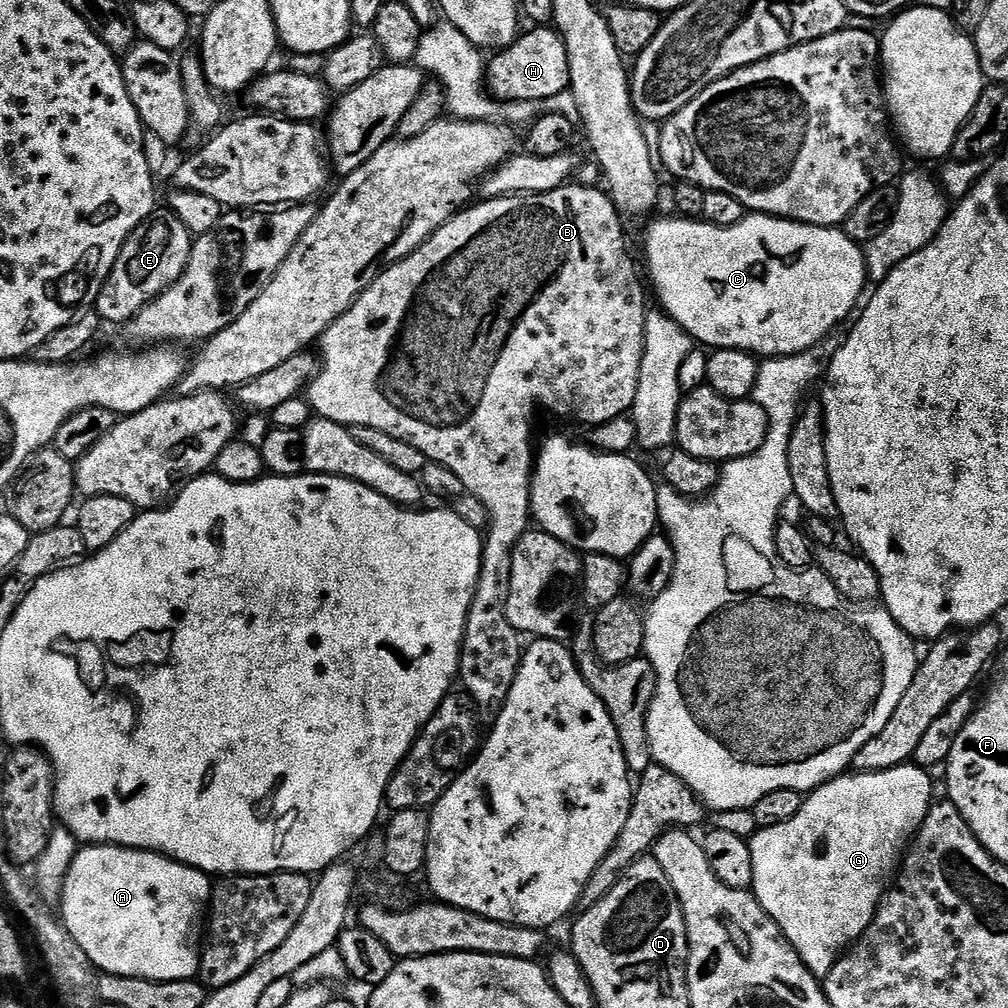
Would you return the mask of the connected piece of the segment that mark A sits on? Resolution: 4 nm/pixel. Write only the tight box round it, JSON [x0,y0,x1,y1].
[58,844,213,980]

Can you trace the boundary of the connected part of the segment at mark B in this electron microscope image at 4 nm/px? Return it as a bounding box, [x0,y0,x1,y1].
[306,182,646,714]

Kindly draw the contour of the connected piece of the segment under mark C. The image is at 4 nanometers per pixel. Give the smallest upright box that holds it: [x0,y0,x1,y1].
[644,214,868,358]

